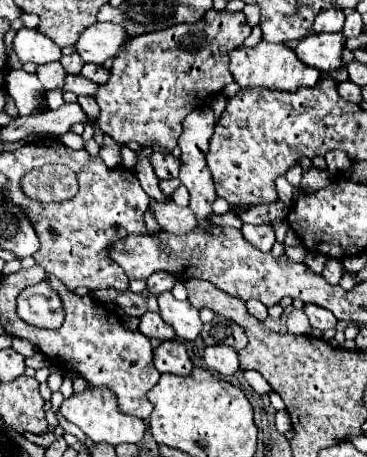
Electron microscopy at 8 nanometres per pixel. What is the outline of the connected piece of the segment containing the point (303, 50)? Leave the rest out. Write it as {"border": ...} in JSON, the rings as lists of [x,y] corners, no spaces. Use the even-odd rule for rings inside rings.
{"border":[[[309,34],[295,46],[295,54],[307,66],[313,66],[321,72],[333,72],[345,66],[343,50],[347,36],[339,34]]]}

